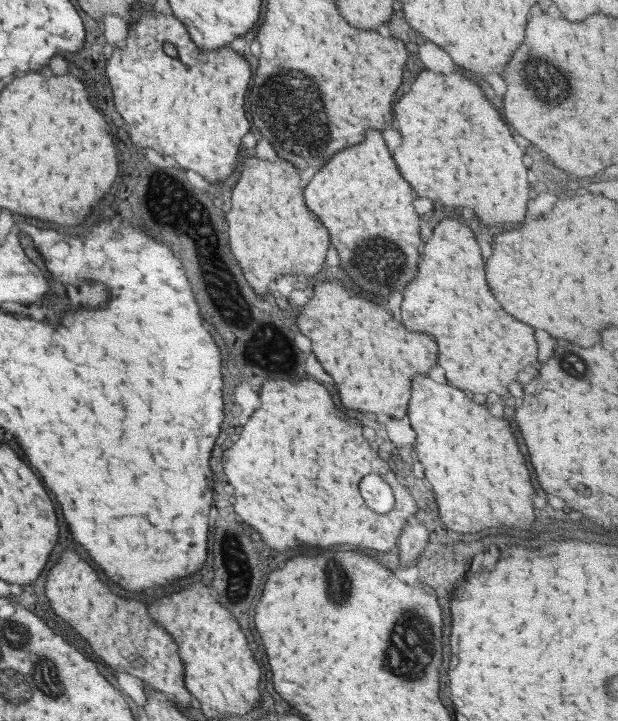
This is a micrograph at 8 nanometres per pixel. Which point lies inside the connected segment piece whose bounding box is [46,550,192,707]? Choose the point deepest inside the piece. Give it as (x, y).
(77, 595)

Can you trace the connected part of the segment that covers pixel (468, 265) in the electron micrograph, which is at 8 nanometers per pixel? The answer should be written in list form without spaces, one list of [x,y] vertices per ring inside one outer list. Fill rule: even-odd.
[[[442,220],[434,232],[432,240],[424,248],[422,266],[414,280],[414,284],[406,286],[404,302],[402,302],[402,320],[404,326],[412,332],[428,332],[438,342],[440,366],[446,370],[446,378],[452,386],[460,390],[470,390],[472,394],[508,394],[508,386],[518,378],[518,374],[528,366],[538,362],[538,344],[534,340],[534,330],[530,326],[510,318],[496,298],[492,296],[486,274],[484,262],[480,256],[480,246],[468,226],[458,220]]]

